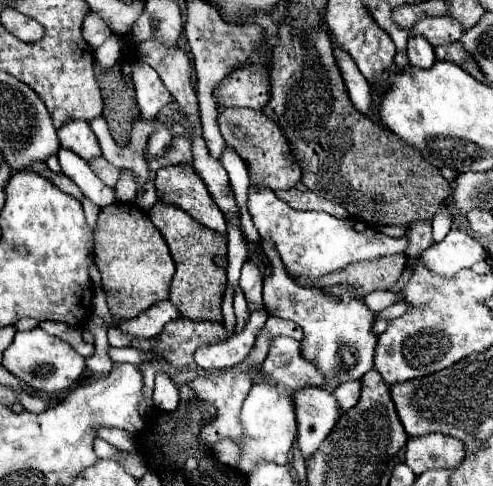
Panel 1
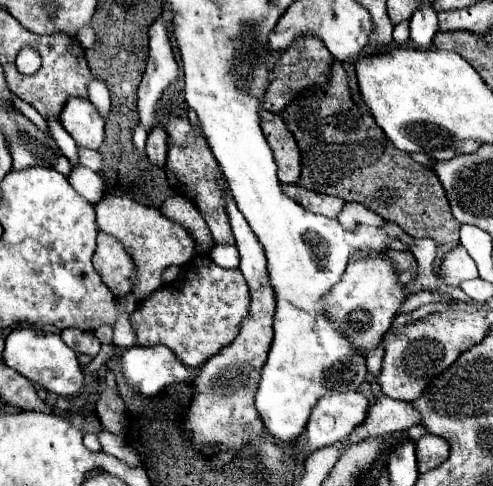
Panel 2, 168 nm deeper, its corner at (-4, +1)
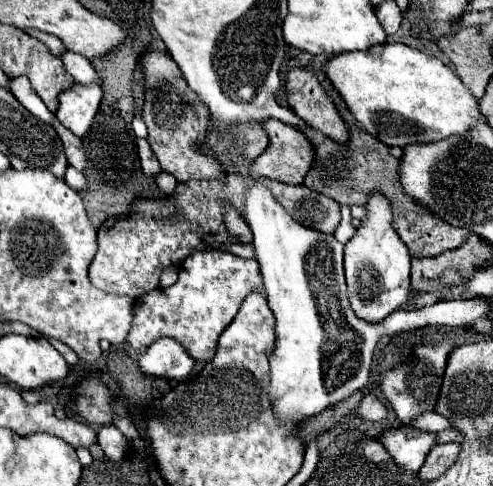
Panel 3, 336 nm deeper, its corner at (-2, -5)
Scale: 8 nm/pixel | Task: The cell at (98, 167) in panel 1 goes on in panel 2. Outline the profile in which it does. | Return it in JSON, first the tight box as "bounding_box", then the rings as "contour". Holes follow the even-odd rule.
{"bounding_box":[80,148,104,174],"contour":[[[80,148],[80,164],[90,168],[90,170],[96,170],[100,174],[102,168],[104,168],[104,158],[96,150],[84,150],[84,148]]]}

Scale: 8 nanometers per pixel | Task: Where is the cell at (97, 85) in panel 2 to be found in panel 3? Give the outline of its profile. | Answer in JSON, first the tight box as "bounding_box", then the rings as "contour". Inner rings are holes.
{"bounding_box":[60,50,96,84],"contour":[[[66,50],[60,58],[62,58],[62,64],[64,64],[66,72],[70,72],[70,76],[72,76],[76,82],[86,84],[86,82],[94,82],[94,80],[96,80],[96,72],[94,72],[90,60],[86,60],[84,56]]]}

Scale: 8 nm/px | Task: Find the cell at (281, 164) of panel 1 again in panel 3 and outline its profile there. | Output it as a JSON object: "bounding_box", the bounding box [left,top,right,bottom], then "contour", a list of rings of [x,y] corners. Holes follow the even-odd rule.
{"bounding_box":[250,118,314,184],"contour":[[[274,118],[266,120],[264,126],[266,126],[266,132],[270,136],[270,144],[254,160],[254,166],[250,166],[250,174],[274,178],[274,180],[284,182],[284,184],[302,184],[304,176],[308,174],[308,170],[312,168],[312,162],[314,162],[314,146],[312,146],[310,138],[306,134],[302,134],[302,130],[288,126],[280,120],[274,120]]]}

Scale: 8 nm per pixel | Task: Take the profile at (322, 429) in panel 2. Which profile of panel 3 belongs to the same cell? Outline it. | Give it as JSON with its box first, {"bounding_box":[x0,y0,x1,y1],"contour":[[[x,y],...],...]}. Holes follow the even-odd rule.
{"bounding_box":[358,394,388,422],"contour":[[[368,394],[362,398],[360,406],[358,406],[358,414],[366,420],[372,420],[372,422],[378,422],[378,420],[384,420],[388,416],[386,412],[386,406],[374,396],[374,394]]]}

